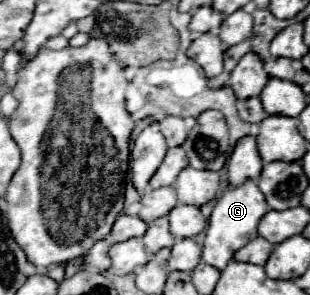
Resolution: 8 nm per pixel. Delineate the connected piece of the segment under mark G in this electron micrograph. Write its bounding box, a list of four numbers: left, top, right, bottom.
[202,179,268,271]

